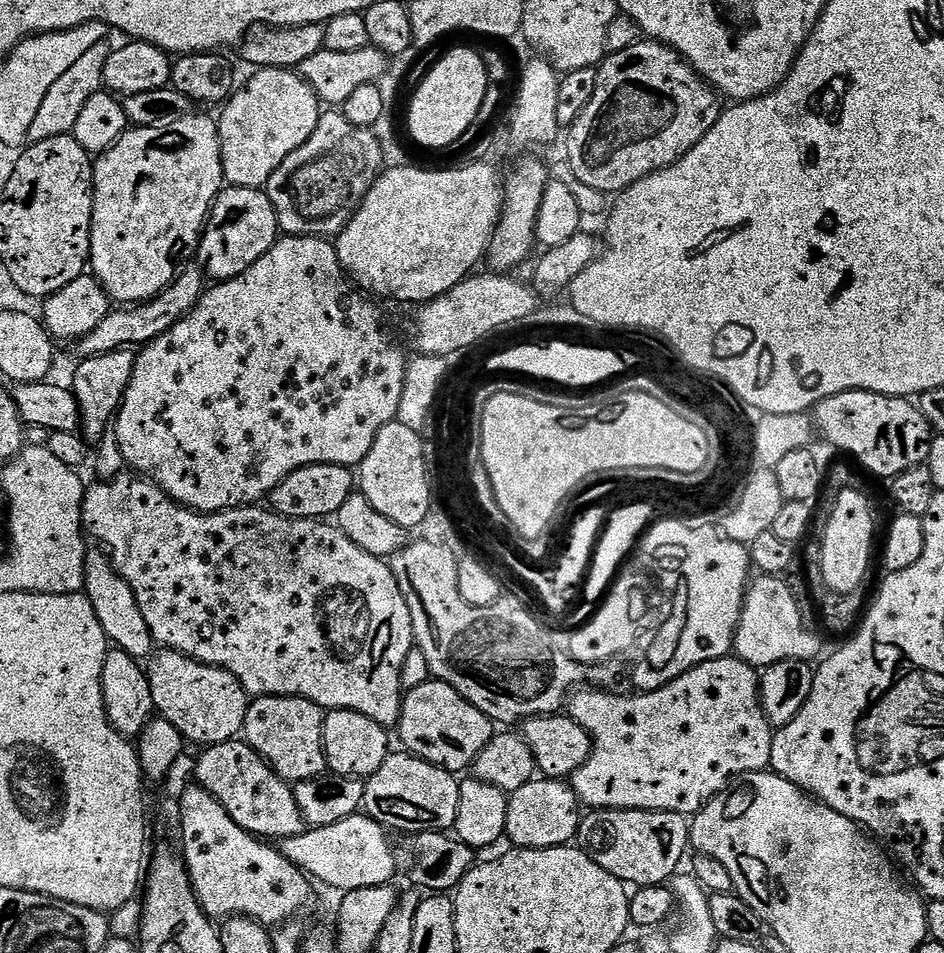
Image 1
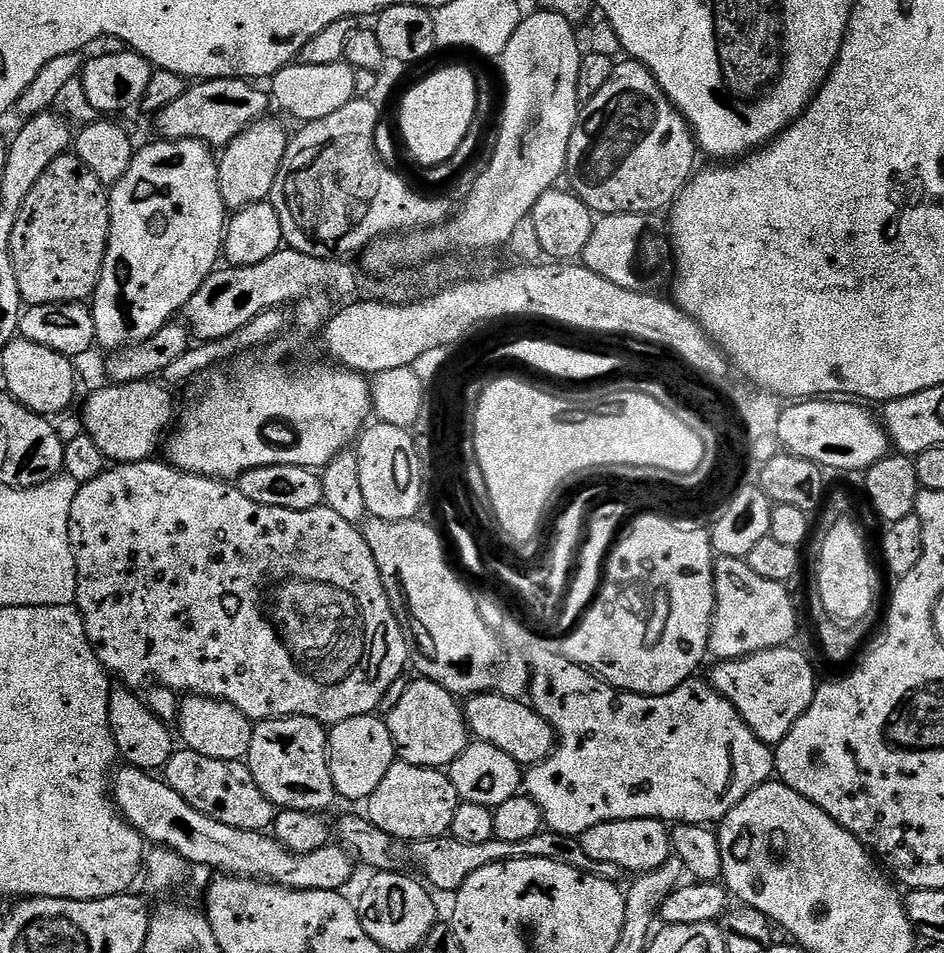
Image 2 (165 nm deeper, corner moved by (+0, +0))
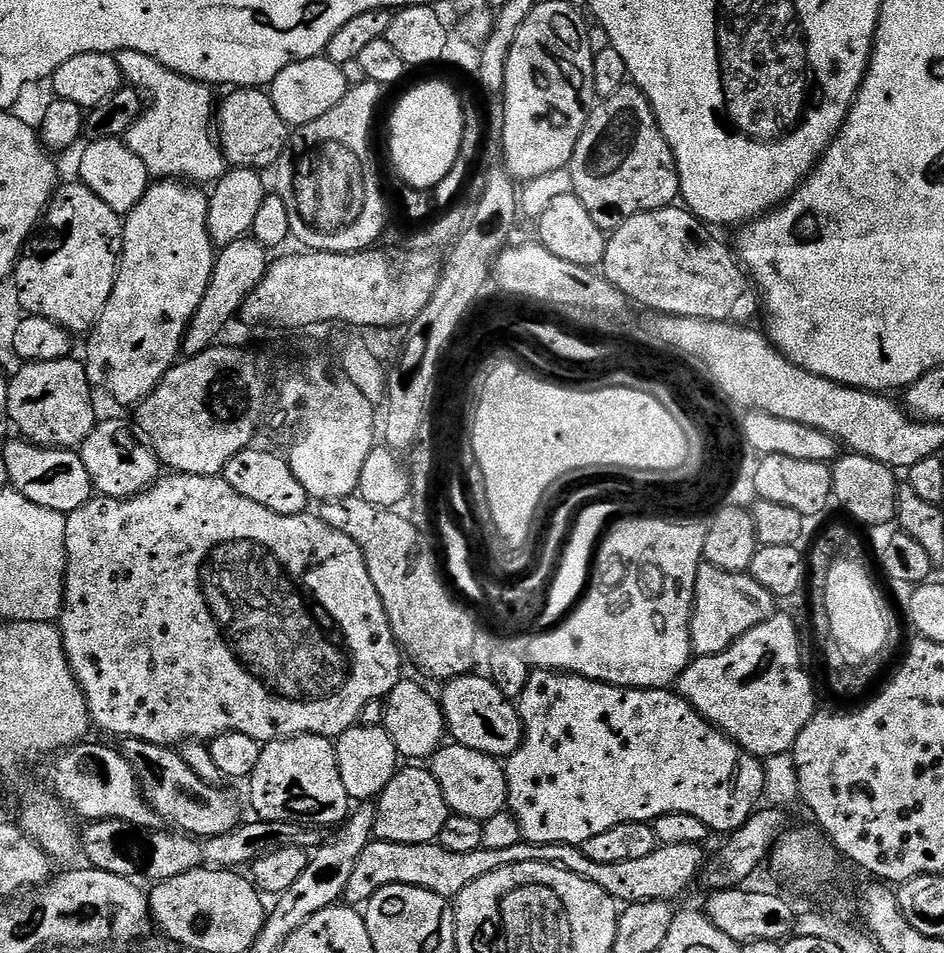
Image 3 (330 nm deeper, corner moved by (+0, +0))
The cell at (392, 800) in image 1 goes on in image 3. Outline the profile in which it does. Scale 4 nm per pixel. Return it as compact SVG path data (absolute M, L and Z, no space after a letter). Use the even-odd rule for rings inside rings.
M404 767L397 770L394 778L390 778L386 790L382 790L375 801L375 839L399 844L431 844L439 841L442 826L446 826L450 815L442 786L438 786L434 774L427 767Z

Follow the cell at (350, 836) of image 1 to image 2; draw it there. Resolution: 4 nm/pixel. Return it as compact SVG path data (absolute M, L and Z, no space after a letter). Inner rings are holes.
M129 766L122 767L115 773L110 784L110 791L115 799L120 815L127 820L128 825L138 830L149 845L168 848L178 854L190 866L201 864L204 868L217 868L215 871L230 876L242 876L246 880L261 879L269 884L281 884L294 890L330 890L341 891L344 883L352 876L354 860L345 849L339 846L329 846L322 850L314 850L310 854L294 854L288 852L286 846L276 841L275 835L267 831L255 832L254 830L238 830L238 826L226 826L226 822L218 822L202 810L194 810L182 794L178 794L168 784L168 781L151 771Z

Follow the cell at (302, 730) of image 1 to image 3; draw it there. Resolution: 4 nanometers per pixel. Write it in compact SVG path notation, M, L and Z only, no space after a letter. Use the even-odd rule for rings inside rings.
M305 734L292 736L289 740L271 740L260 749L258 766L254 766L250 783L252 783L252 808L257 812L255 815L266 822L303 824L327 830L331 824L333 826L343 824L350 815L350 801L346 794L346 786L342 786L338 770L336 745L326 736Z

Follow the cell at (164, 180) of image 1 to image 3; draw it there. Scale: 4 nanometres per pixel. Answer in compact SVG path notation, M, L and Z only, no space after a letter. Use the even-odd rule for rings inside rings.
M161 179L159 182L149 183L142 202L129 212L124 220L124 249L120 255L120 267L116 270L116 285L110 294L110 302L106 302L106 310L98 318L96 327L92 329L88 340L88 360L83 361L84 369L88 380L92 383L93 389L109 392L120 404L135 406L141 404L146 397L158 386L158 382L166 373L171 370L172 365L177 363L182 352L184 335L191 322L193 314L198 310L203 295L206 294L207 286L211 282L212 271L215 270L217 249L212 243L208 233L208 196L199 187L188 182L177 182L174 180Z

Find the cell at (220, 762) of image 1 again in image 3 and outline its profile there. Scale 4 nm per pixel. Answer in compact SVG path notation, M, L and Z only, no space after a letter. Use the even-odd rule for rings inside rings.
M125 739L123 744L126 762L130 762L144 797L161 821L169 820L173 829L196 838L221 836L240 827L242 817L235 798L223 792L223 787L207 784L201 776L194 774L194 770L182 762L175 747L130 739Z

